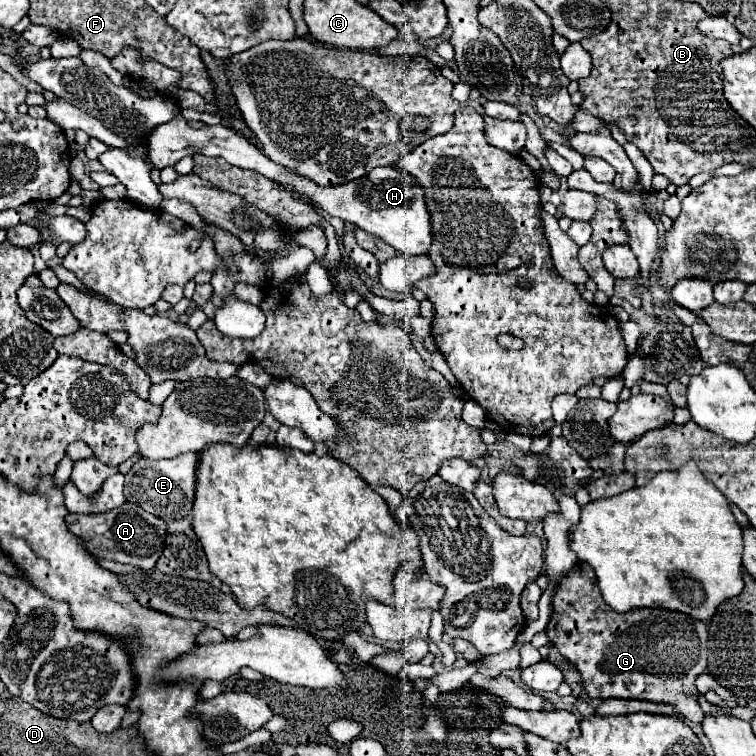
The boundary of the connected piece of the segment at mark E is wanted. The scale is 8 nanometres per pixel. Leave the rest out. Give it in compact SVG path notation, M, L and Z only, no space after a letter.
M188 452L176 456L172 460L138 460L132 470L126 474L126 490L124 496L132 504L144 508L146 512L170 522L192 514L194 504L194 482L196 468L200 462L200 452Z

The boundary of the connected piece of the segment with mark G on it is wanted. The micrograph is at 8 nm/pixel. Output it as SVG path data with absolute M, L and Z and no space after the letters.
M576 562L558 582L546 634L558 652L582 674L582 686L588 698L664 702L674 706L678 718L698 722L700 706L692 686L698 674L708 668L706 624L708 622L692 620L686 614L656 608L618 614L604 602L592 566Z

